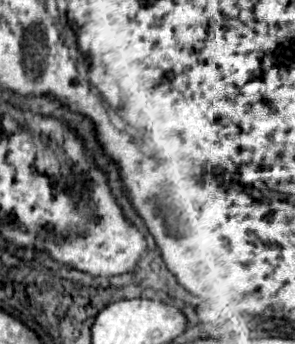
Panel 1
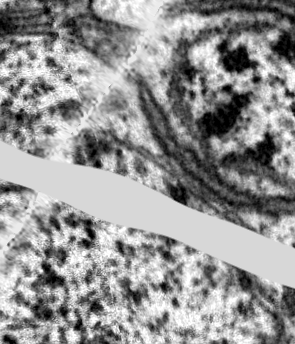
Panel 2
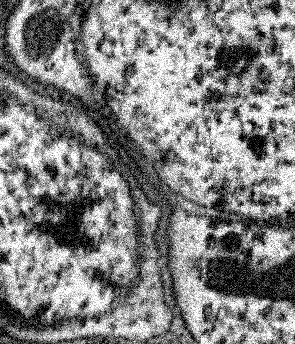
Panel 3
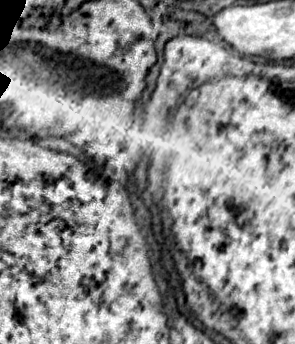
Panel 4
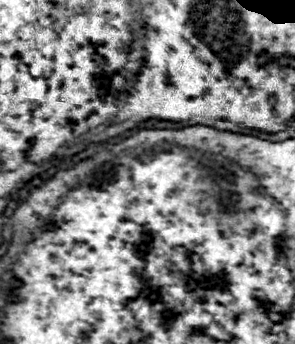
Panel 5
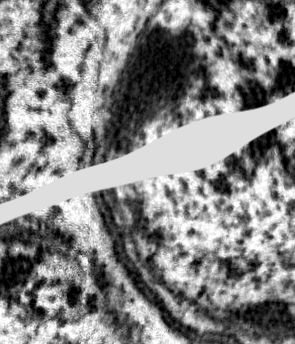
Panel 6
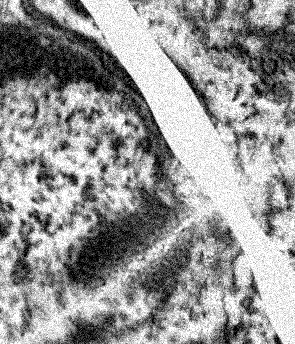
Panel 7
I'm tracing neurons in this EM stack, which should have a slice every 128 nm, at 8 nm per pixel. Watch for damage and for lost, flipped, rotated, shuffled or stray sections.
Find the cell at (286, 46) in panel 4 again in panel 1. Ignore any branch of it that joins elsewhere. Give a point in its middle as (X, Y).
(125, 329)

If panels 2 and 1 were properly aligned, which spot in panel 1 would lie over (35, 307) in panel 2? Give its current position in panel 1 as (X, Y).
(293, 54)

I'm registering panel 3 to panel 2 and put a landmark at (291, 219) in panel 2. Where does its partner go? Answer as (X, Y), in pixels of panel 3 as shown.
(37, 97)

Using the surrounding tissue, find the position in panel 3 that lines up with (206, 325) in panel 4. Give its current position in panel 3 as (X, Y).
(76, 85)

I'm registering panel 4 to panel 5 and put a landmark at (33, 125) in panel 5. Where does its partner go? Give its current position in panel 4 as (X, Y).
(100, 293)

